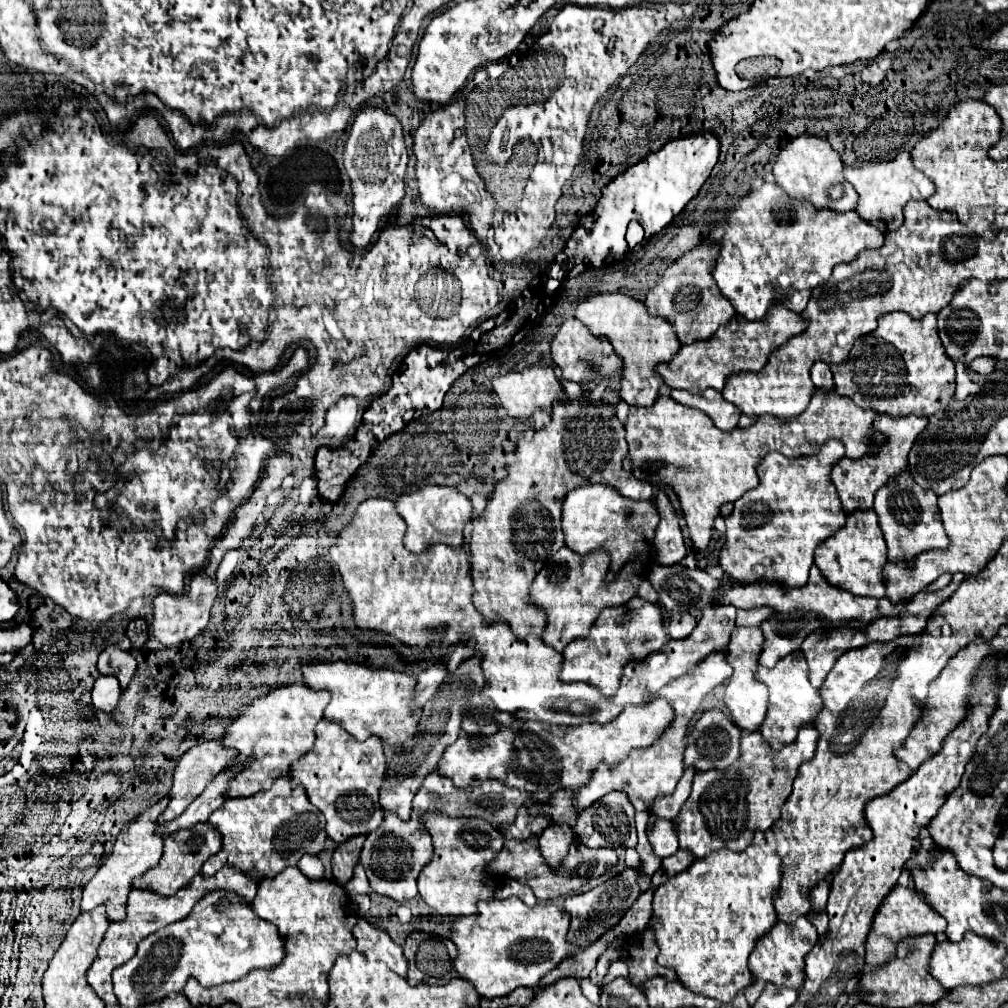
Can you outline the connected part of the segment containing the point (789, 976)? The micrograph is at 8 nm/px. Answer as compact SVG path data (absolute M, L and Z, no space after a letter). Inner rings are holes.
M797 918L797 922L793 924L785 924L785 922L777 922L775 928L769 930L769 934L765 934L759 944L755 946L755 950L749 956L749 968L755 974L755 982L751 986L747 986L745 998L749 1004L753 1004L759 994L763 992L763 986L767 982L775 984L775 986L791 986L793 990L799 990L803 986L803 962L805 956L811 952L811 948L815 946L815 942L819 940L815 926L805 918Z

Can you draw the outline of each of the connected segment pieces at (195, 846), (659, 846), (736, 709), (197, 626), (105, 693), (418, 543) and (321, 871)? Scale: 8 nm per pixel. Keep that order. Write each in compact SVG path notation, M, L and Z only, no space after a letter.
M199 822L191 828L185 830L177 830L171 836L165 838L165 850L163 850L163 858L159 860L157 866L149 868L147 874L141 874L139 878L135 878L133 886L135 888L151 888L159 894L175 894L179 888L187 886L193 876L199 874L203 862L211 856L217 854L223 846L223 838L219 838L219 830L215 830L215 826L211 826L211 822Z
M659 818L649 832L649 842L653 846L653 852L659 854L661 858L675 854L677 852L677 836L673 830L673 822Z
M735 628L731 634L731 642L727 648L727 662L733 666L733 676L729 678L725 704L735 720L735 726L741 730L759 730L769 702L769 690L755 678L755 670L759 668L759 654L763 650L763 632L759 628Z
M209 562L201 572L193 574L189 592L179 596L177 594L159 594L153 600L155 614L153 614L153 624L151 624L151 634L163 644L163 646L177 646L187 640L193 640L199 636L199 632L207 626L209 622L209 610L217 598L217 586L215 586L215 572L217 572L219 562Z
M99 676L93 684L93 690L91 690L91 700L93 700L93 706L101 712L113 712L117 702L119 702L119 696L121 696L121 688L119 688L119 682L117 678L111 678L111 676Z
M427 486L417 492L403 494L397 500L397 512L407 524L405 548L413 554L421 554L427 550L427 546L435 546L435 542L443 542L451 548L461 548L465 538L463 530L475 518L471 500L449 486Z
M305 854L299 862L297 862L297 868L311 880L319 880L325 876L325 866L323 862L315 856L315 854Z

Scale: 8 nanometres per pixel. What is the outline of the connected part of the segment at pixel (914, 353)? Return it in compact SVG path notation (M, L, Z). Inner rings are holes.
M905 312L888 313L878 320L878 327L872 335L875 333L880 342L892 343L899 352L897 358L901 358L899 367L907 374L907 380L899 382L899 386L905 386L903 390L899 390L899 398L883 398L883 406L887 406L885 412L897 416L903 414L933 416L937 410L945 410L955 394L955 364L951 362L951 358L947 358L943 344L939 342L937 316L927 314L917 320Z

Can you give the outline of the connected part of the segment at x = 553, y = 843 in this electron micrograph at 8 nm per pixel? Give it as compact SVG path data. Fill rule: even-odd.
M553 824L539 836L541 854L547 858L551 866L557 866L567 854L571 840L573 840L573 830L567 824Z

